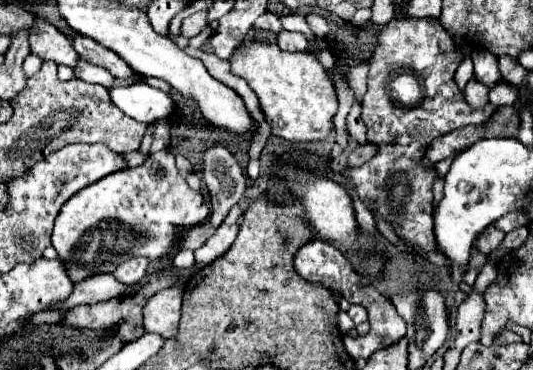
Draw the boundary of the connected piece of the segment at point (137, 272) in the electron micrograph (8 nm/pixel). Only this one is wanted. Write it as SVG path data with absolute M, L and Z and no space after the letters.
M134 257L134 259L128 259L122 265L118 265L118 269L112 275L120 283L134 285L134 283L140 283L144 279L146 269L148 269L148 259L146 257Z

